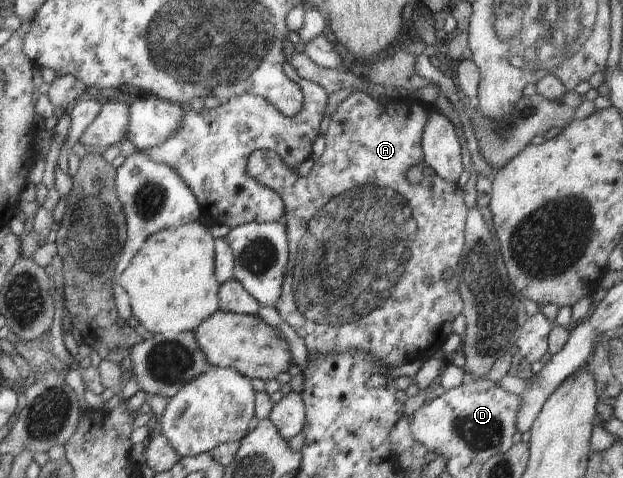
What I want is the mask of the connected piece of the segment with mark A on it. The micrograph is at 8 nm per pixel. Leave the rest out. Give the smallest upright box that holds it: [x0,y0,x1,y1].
[247,91,468,366]

